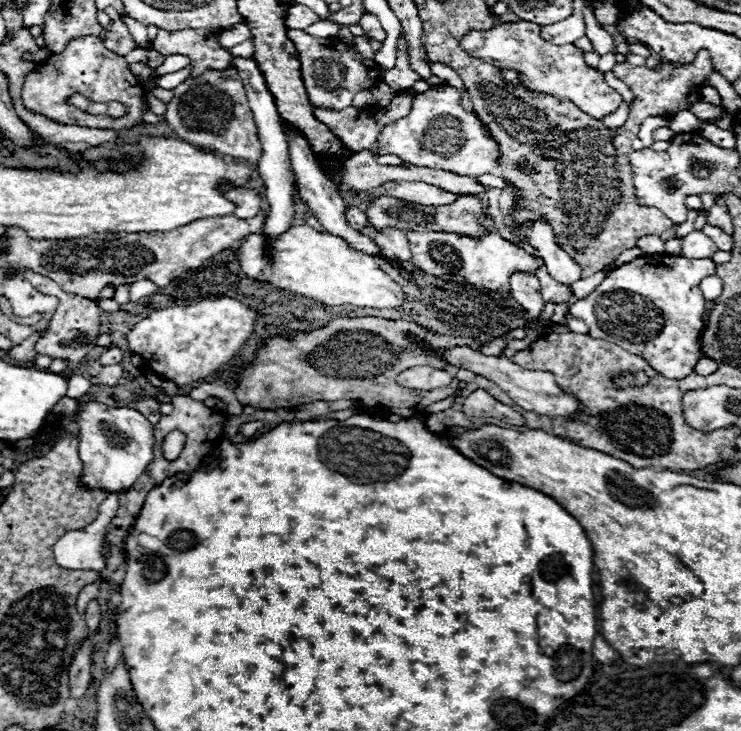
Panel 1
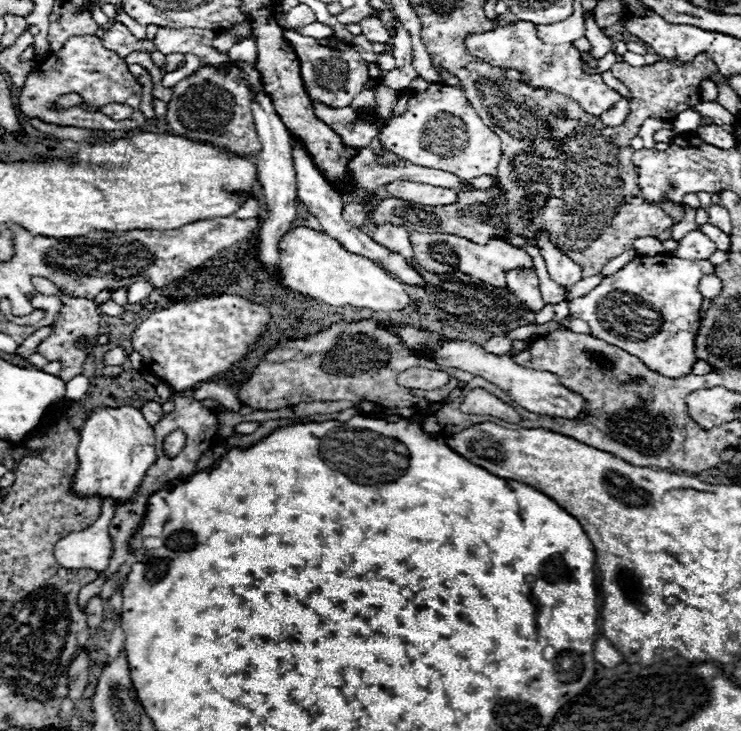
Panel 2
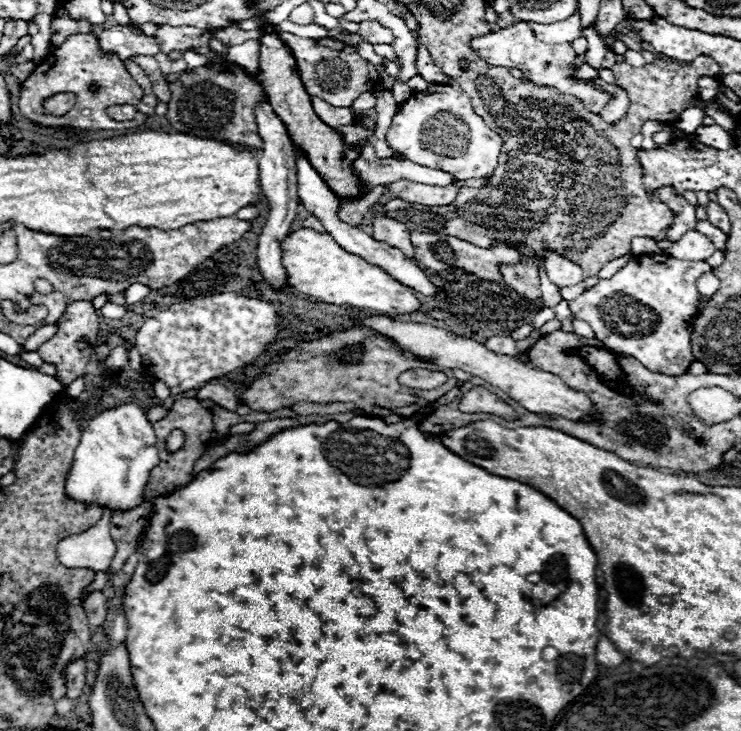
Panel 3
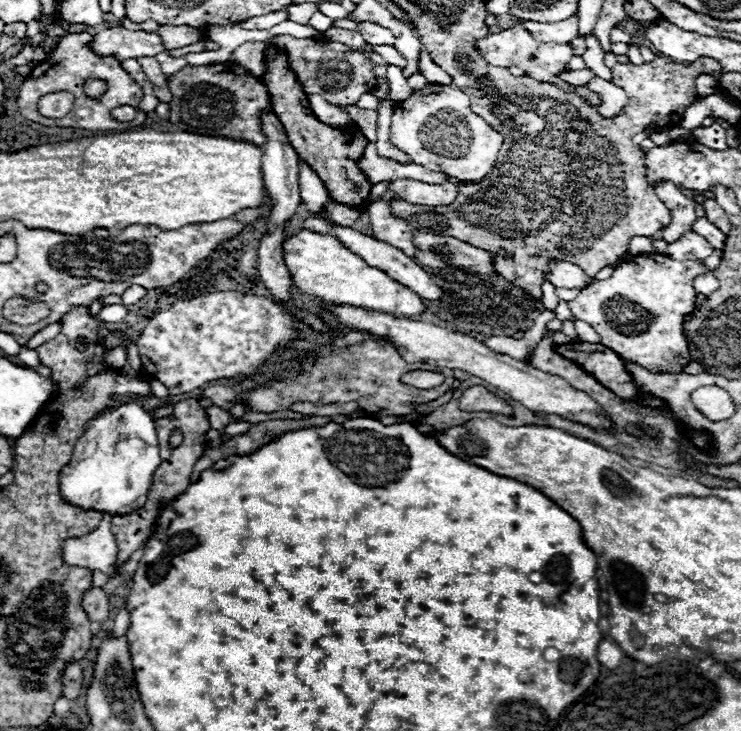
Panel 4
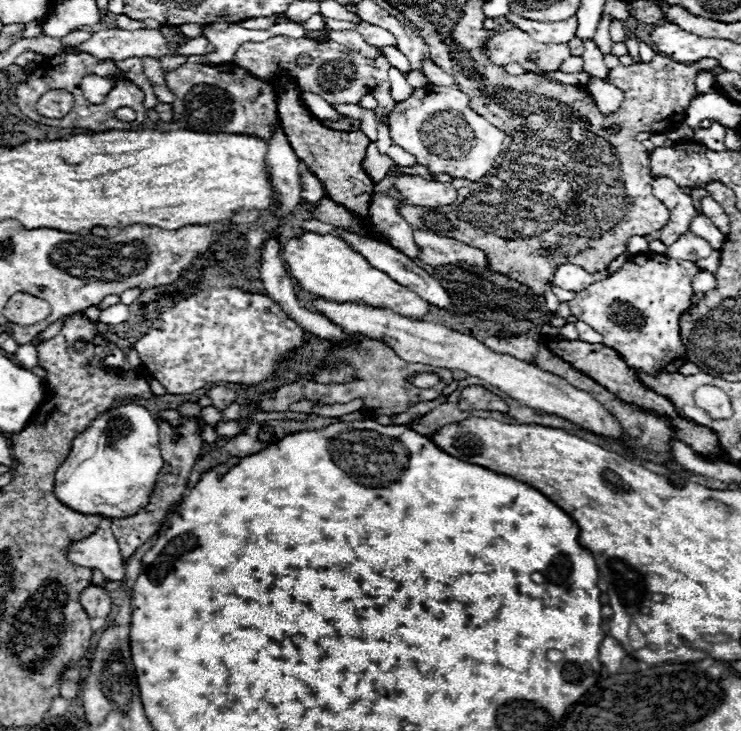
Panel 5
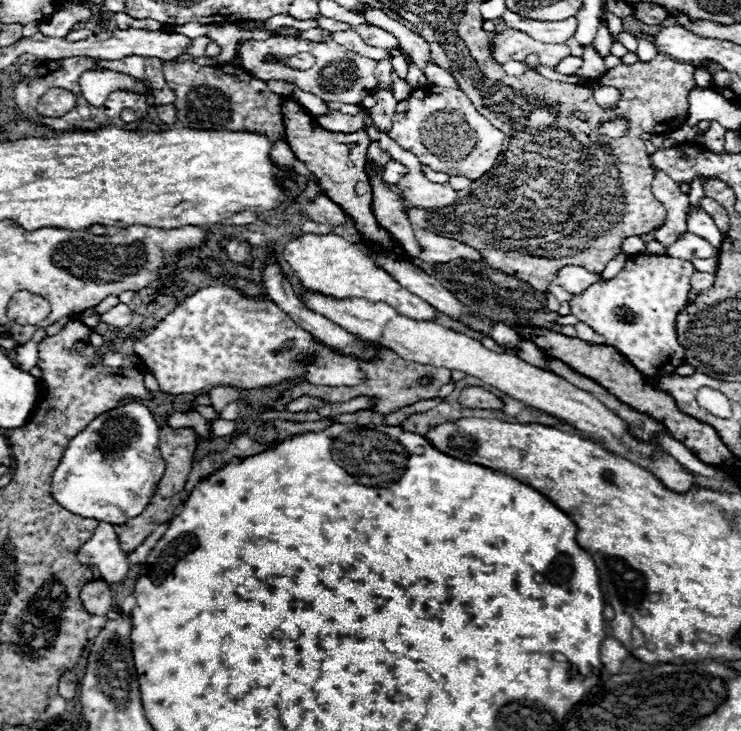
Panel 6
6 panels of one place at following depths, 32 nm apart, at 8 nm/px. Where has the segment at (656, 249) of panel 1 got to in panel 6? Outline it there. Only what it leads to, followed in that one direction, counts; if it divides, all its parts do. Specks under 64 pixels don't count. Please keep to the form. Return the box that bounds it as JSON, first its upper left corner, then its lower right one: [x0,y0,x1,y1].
[622,236,646,254]

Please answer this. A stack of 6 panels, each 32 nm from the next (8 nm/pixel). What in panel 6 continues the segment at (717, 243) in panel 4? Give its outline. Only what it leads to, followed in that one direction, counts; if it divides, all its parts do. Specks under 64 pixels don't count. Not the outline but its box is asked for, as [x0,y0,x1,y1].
[688,208,724,248]

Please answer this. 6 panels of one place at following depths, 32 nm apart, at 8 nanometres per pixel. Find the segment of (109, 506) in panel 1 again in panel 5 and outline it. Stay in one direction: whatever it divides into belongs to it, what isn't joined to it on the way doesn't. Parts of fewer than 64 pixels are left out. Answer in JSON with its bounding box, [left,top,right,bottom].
[68,518,124,580]

